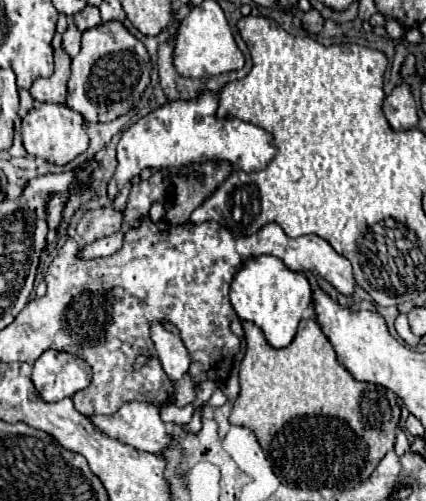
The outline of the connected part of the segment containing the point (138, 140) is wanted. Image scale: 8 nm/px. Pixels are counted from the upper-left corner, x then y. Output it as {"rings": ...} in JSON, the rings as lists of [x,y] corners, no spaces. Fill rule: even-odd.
{"rings":[[[204,92],[194,102],[170,102],[158,108],[156,112],[150,112],[134,126],[130,126],[118,142],[118,168],[114,172],[114,178],[108,182],[108,196],[114,198],[120,192],[120,188],[132,176],[140,174],[144,168],[174,168],[174,166],[184,166],[192,162],[204,162],[212,156],[218,158],[218,154],[228,156],[232,154],[232,150],[236,156],[236,152],[240,150],[238,146],[242,146],[242,154],[240,154],[240,160],[232,162],[234,170],[252,172],[252,170],[264,168],[276,152],[274,146],[270,144],[270,134],[264,128],[252,126],[238,118],[218,120],[216,104],[218,104],[216,94]],[[246,152],[254,152],[254,154],[246,154]]]}

